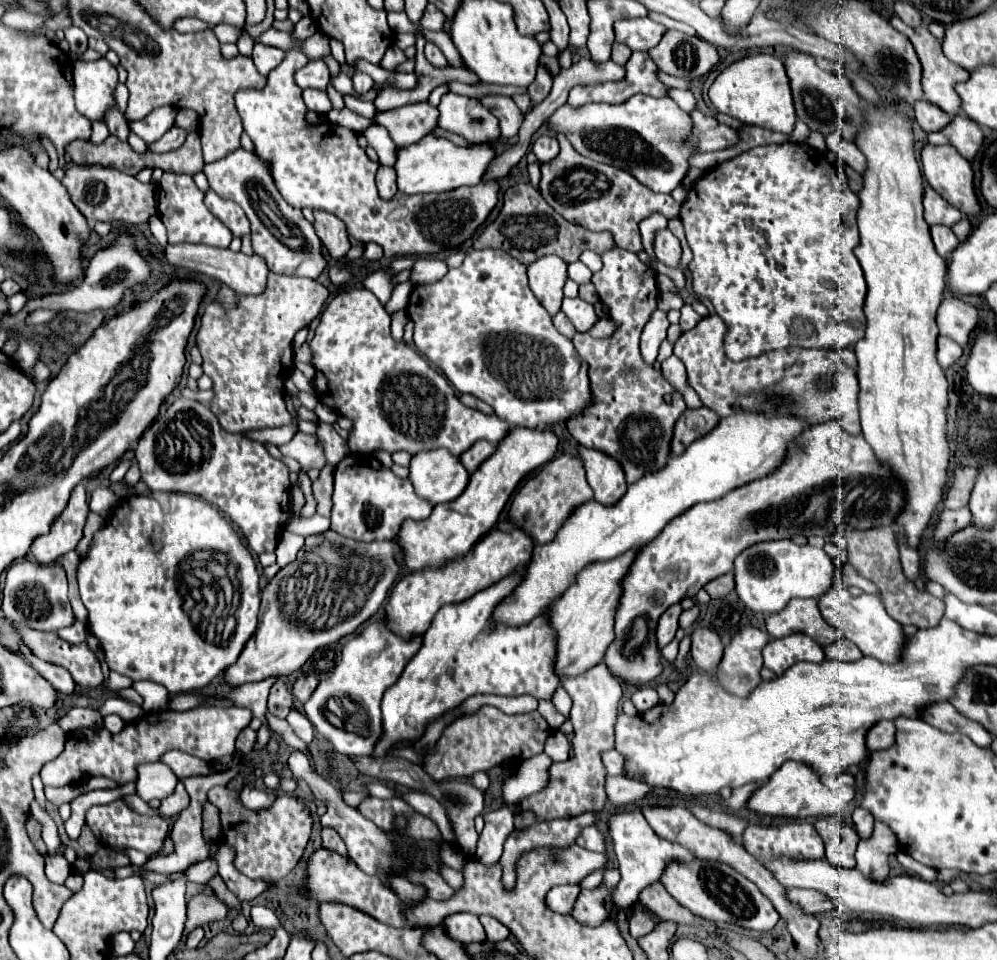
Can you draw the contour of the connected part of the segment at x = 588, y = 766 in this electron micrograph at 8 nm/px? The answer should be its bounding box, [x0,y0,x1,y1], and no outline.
[520,662,622,820]

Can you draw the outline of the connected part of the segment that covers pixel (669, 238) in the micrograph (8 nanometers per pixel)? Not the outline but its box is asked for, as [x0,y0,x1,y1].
[654,228,682,266]

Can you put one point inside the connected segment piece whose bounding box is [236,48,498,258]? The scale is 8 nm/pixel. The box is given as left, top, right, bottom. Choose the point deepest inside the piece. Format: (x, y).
(321, 166)

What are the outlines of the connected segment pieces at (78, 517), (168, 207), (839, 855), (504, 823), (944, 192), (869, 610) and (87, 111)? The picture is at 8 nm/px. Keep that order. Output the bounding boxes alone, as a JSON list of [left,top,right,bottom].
[[30,484,88,564],[158,172,232,248],[816,816,858,868],[474,808,514,864],[922,144,980,216],[818,586,906,662],[72,58,118,120]]

